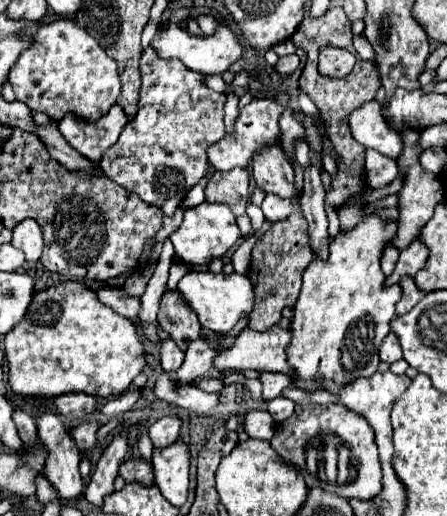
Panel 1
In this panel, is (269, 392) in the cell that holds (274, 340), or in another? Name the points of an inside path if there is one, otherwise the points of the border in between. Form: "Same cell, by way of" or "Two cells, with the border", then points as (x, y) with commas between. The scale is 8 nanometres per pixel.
Two cells, with the border (261, 372), (273, 371), (285, 373), (287, 377), (291, 377), (293, 380)

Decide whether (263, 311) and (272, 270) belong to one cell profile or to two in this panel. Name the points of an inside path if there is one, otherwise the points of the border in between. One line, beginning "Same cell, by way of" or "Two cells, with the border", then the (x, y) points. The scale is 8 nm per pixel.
Same cell, by way of (261, 288)

